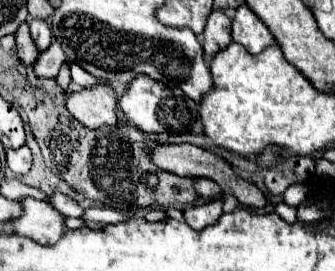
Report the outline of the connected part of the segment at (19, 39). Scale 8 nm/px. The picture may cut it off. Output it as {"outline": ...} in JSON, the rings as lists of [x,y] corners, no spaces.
{"outline":[[[23,23],[16,32],[16,54],[22,64],[34,64],[34,58],[38,58],[38,50],[30,38],[30,30],[27,23]]]}

